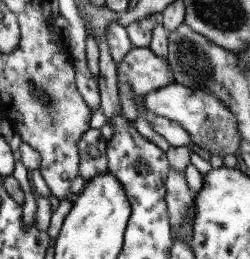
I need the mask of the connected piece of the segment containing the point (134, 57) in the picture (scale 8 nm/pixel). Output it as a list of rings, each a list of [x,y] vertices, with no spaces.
[[[132,47],[120,60],[120,64],[115,64],[117,76],[117,95],[121,104],[122,116],[127,120],[129,125],[133,125],[137,117],[137,110],[133,103],[133,98],[138,95],[145,95],[147,92],[156,90],[157,88],[166,86],[173,82],[172,73],[170,73],[170,65],[168,58],[160,59],[154,56],[153,52],[146,48]]]

